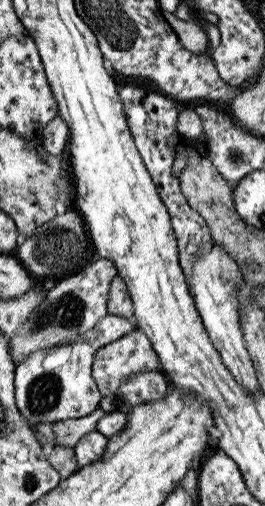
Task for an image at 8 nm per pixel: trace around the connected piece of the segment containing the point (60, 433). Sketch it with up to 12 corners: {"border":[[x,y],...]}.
{"border":[[110,411],[52,423],[58,447],[74,447]]}

